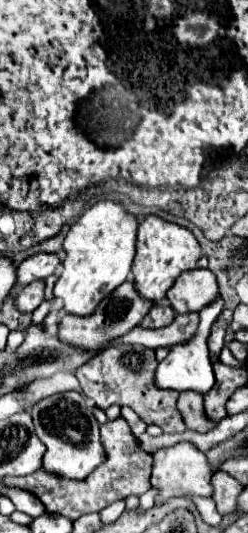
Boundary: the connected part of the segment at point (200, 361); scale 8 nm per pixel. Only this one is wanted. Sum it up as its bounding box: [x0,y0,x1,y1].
[154,296,224,396]

